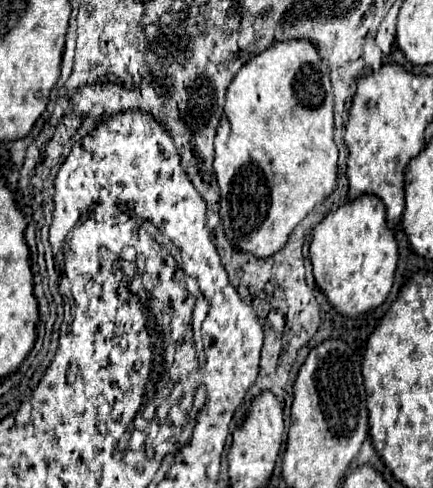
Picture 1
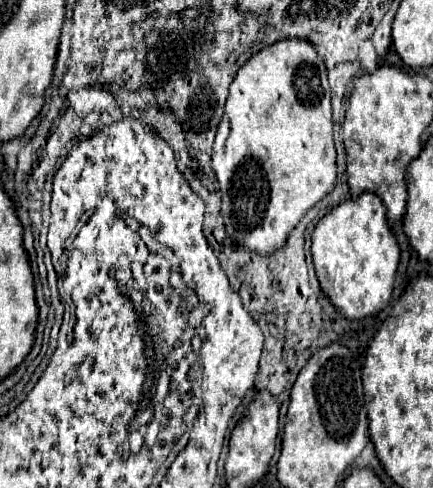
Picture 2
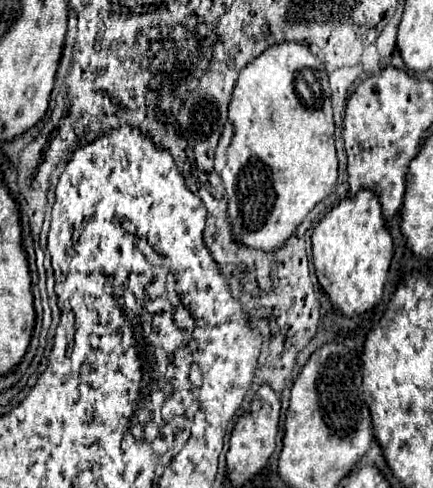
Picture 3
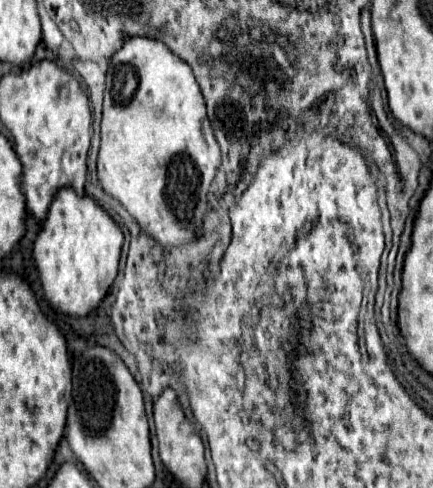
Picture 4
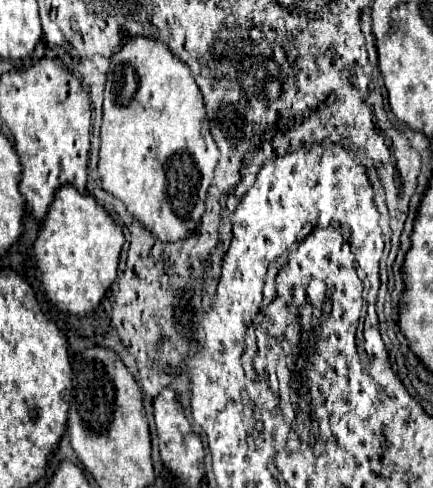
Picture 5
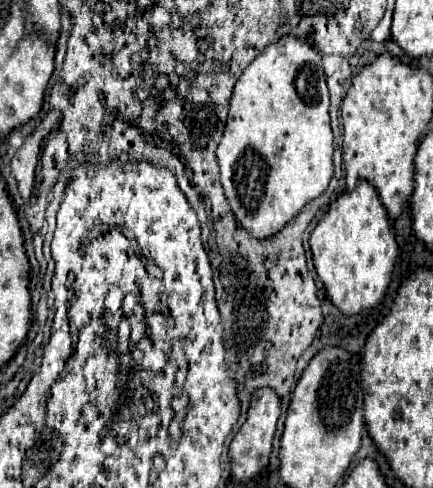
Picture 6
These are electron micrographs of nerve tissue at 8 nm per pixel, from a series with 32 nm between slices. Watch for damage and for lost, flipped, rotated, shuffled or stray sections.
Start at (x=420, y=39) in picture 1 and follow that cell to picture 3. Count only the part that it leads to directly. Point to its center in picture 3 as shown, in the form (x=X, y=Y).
(x=423, y=38)

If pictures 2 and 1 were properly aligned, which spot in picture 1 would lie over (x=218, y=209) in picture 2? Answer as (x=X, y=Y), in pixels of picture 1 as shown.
(x=220, y=210)

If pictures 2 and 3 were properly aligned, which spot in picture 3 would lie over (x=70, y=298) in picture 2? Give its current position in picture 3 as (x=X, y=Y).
(x=69, y=301)

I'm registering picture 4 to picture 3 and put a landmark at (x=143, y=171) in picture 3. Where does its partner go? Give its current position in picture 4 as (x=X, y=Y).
(x=289, y=171)

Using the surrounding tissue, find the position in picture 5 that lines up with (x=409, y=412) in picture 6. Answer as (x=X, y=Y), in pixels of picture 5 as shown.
(x=23, y=412)

